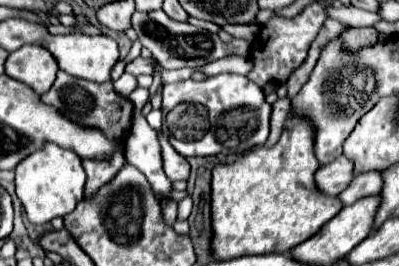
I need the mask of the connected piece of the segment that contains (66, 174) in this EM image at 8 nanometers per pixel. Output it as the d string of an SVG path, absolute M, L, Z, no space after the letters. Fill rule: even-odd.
M44 143L40 151L28 155L16 165L16 195L34 225L46 225L54 217L64 217L74 211L76 203L84 197L86 173L80 157L72 149L64 149L56 143Z

